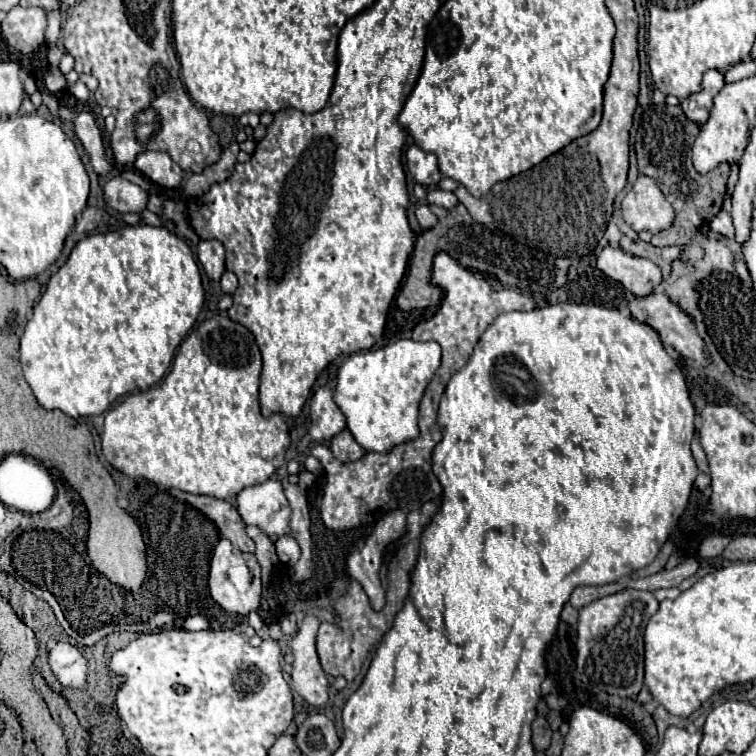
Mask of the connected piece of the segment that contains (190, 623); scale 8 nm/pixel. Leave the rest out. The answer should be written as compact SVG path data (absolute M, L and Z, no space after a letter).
M200 615L189 616L185 622L183 622L183 628L190 631L202 631L209 628L209 622Z

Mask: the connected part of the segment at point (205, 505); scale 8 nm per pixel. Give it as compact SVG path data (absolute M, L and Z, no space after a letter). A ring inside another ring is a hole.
M175 490L173 494L179 500L189 502L197 510L201 510L205 516L209 516L219 528L219 534L227 538L235 548L243 552L255 552L255 542L245 534L245 524L235 506L219 498L211 498L211 496L195 496L195 494L179 492L179 490Z

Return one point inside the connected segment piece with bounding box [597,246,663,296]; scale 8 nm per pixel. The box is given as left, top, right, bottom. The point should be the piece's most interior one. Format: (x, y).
(639, 275)

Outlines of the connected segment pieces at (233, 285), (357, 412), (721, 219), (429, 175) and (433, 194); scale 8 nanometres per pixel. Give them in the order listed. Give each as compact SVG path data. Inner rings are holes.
M225 272L221 276L221 290L225 294L233 294L237 290L237 276L233 272Z
M397 340L385 348L349 356L337 372L335 404L347 418L347 428L367 452L389 452L393 446L419 436L417 414L421 396L441 364L437 342Z
M721 210L721 212L711 220L709 228L711 228L711 232L723 234L723 236L733 236L733 234L735 234L733 224L731 224L731 216L729 216L725 210Z
M409 146L405 152L407 170L417 184L435 186L441 180L437 158L429 152L423 152L419 146Z
M439 188L427 192L427 202L443 206L443 208L455 208L459 204L459 200L453 192L445 192L445 190L439 190Z

